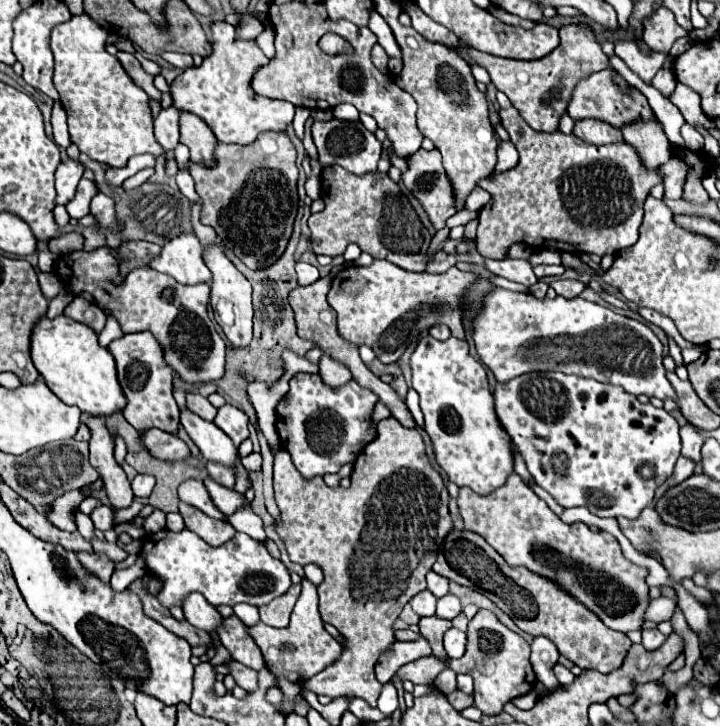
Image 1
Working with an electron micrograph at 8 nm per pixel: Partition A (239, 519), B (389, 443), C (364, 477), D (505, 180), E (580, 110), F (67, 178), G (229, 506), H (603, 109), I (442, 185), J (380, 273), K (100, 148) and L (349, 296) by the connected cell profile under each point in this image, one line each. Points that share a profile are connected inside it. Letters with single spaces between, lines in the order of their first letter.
A
B C
D
E H
F
G
I
J L
K

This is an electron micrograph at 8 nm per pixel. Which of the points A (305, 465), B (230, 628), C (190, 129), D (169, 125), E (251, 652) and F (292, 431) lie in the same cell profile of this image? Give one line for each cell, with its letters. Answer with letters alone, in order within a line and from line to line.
A F
B E
C
D

